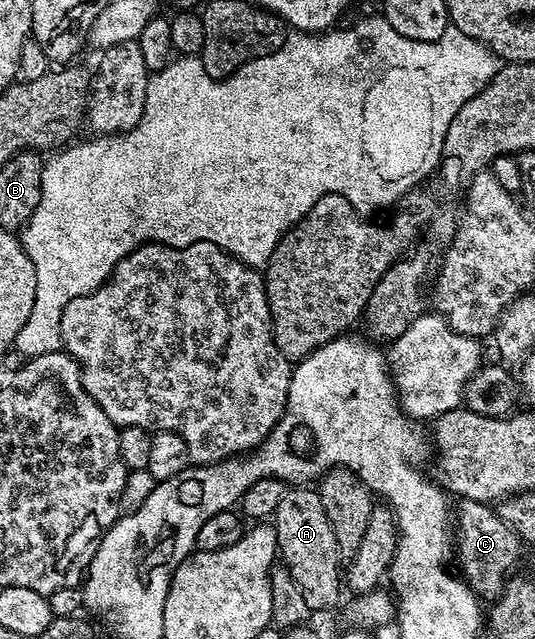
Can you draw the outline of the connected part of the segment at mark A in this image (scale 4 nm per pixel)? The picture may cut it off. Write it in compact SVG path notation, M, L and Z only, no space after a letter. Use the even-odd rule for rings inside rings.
M311 487L288 488L285 499L277 503L273 528L278 556L293 575L307 606L313 611L333 608L339 601L339 589L341 593L341 558L318 492Z

